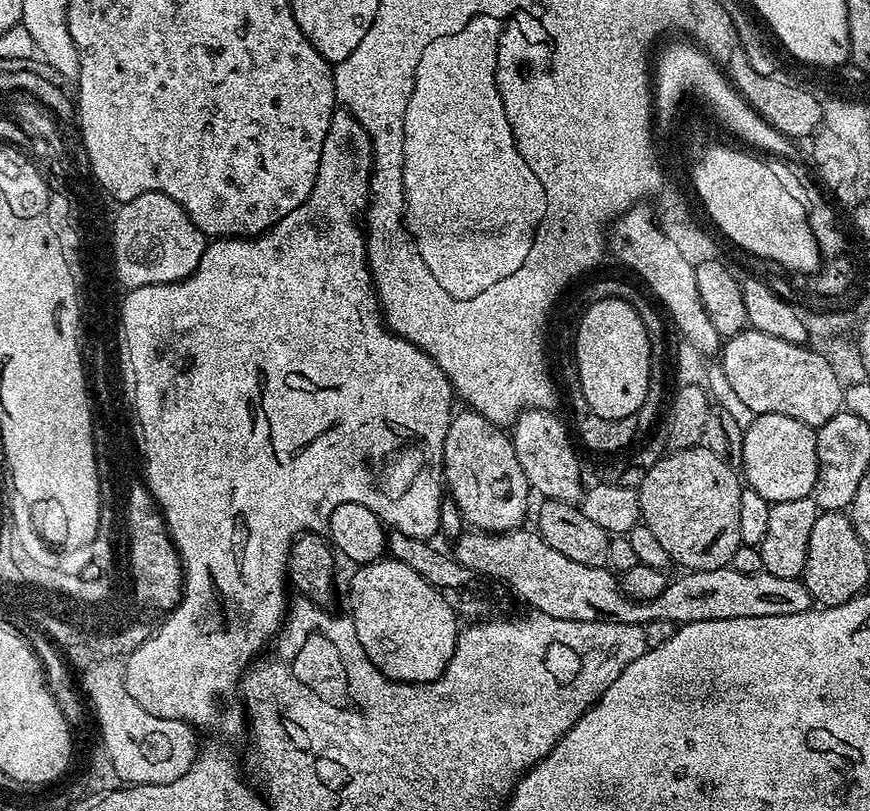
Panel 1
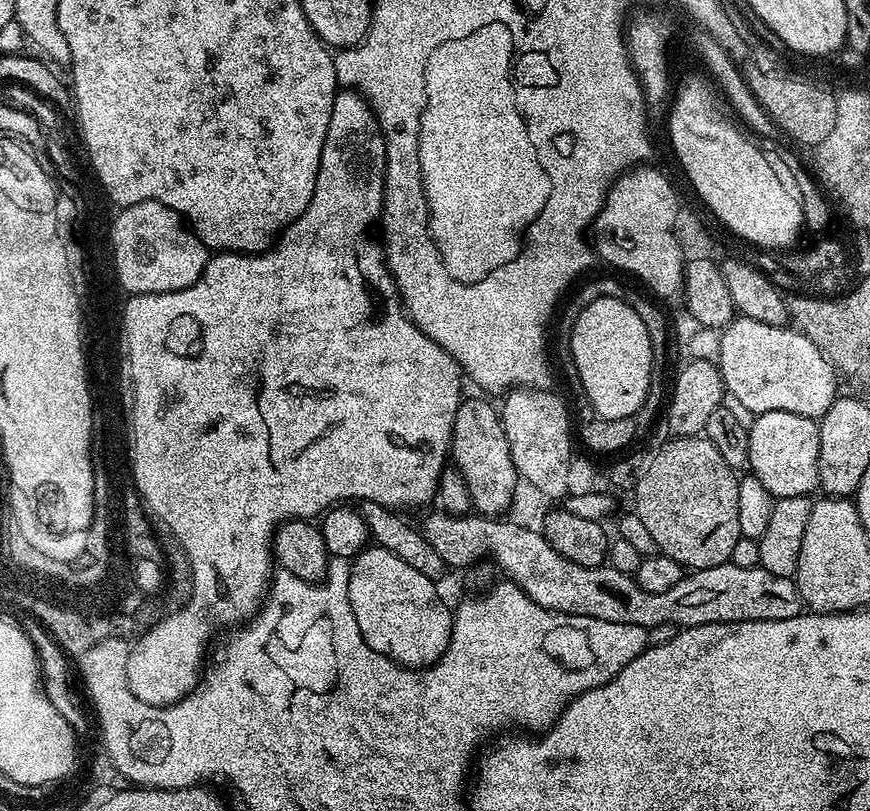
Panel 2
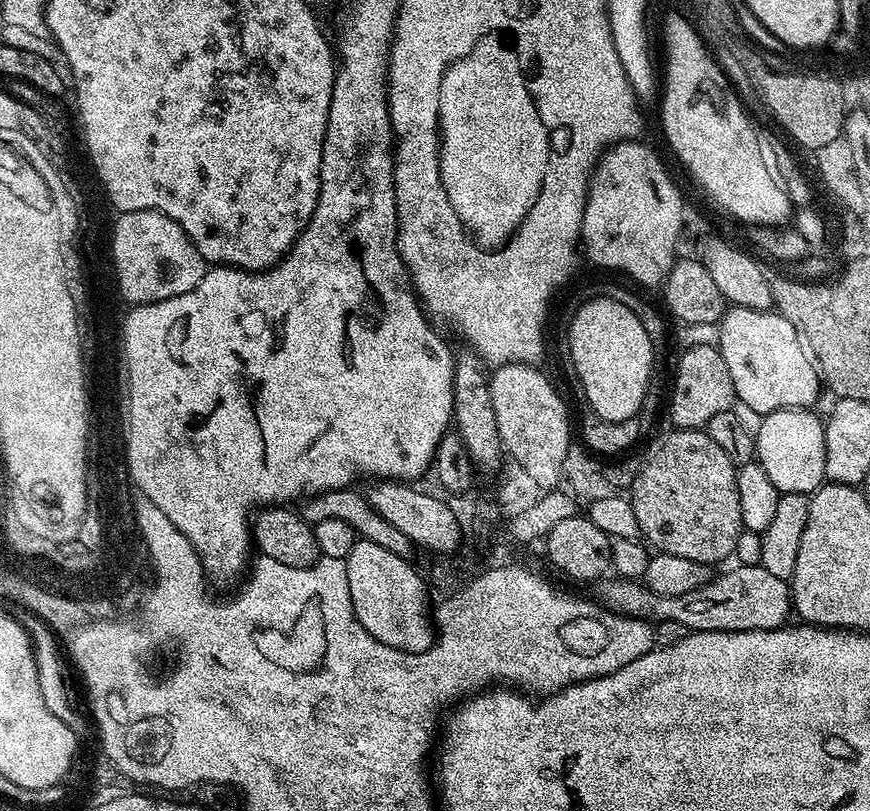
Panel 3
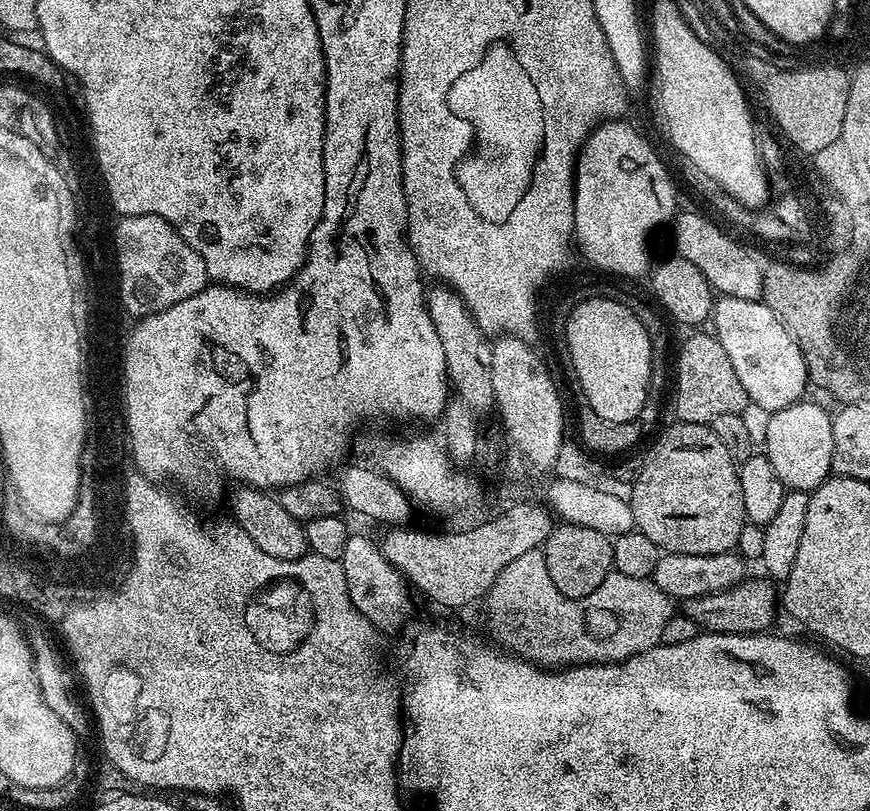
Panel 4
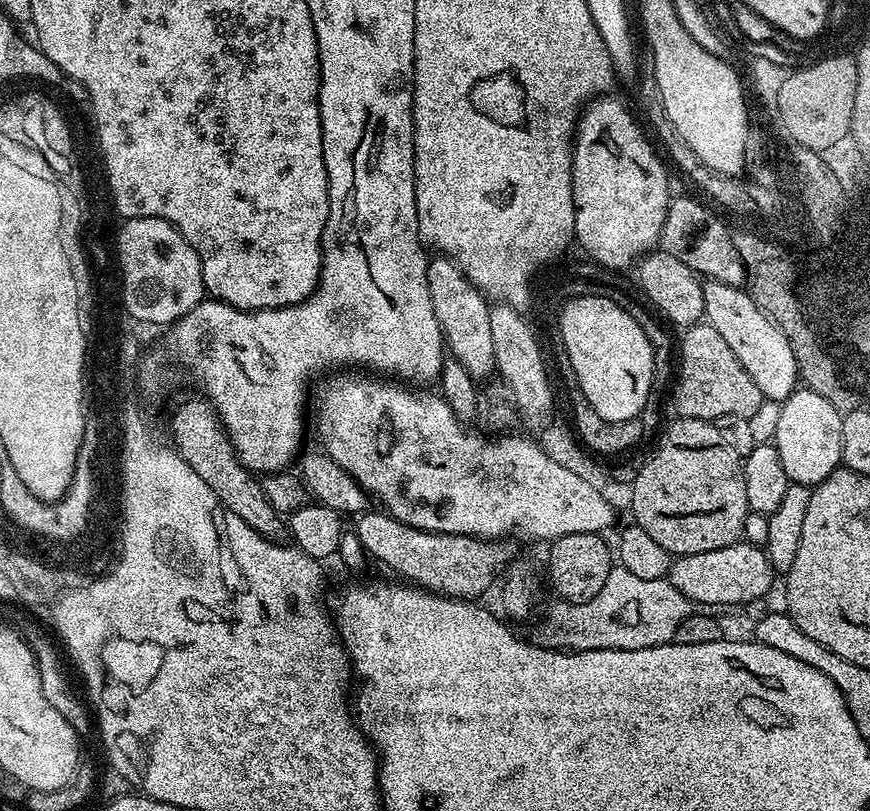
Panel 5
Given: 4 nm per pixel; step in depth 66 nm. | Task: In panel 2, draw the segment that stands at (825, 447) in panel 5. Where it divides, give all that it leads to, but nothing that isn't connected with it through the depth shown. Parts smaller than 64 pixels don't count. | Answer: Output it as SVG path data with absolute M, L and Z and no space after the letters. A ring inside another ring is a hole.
M762 412L755 417L756 420L750 424L748 428L748 468L751 475L758 478L758 482L762 482L762 486L766 486L766 490L770 490L770 494L774 498L782 496L808 496L815 493L818 488L818 481L816 479L816 471L818 470L818 450L820 449L820 425L816 420L806 418L802 414L790 414L789 412Z

